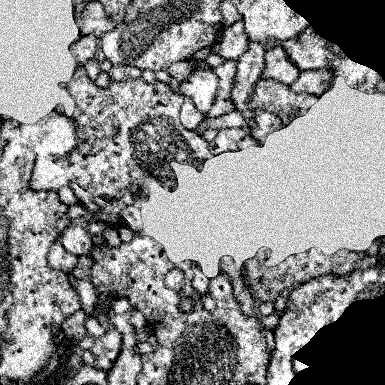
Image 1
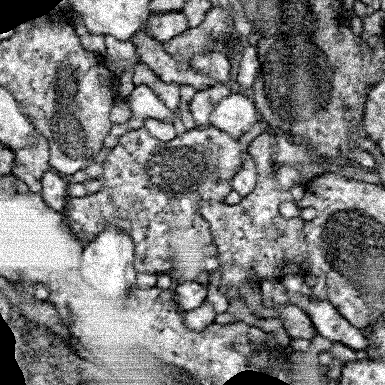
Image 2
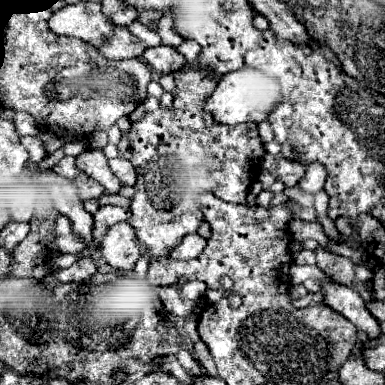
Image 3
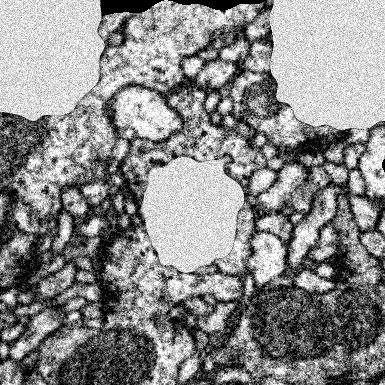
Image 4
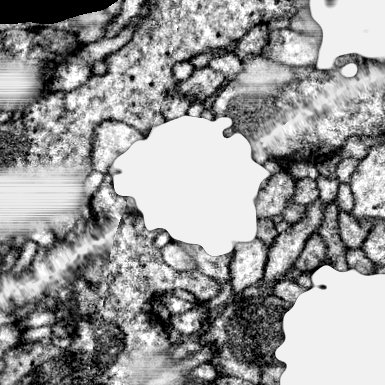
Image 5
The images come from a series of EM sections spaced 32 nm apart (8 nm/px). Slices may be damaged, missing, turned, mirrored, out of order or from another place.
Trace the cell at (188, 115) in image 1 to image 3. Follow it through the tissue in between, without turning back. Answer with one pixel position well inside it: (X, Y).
(121, 168)

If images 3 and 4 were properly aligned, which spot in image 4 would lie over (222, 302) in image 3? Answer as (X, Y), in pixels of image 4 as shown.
(167, 318)

